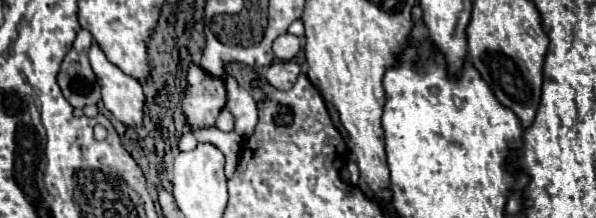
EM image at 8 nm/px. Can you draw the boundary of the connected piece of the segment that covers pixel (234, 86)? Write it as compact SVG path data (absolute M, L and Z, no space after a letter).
M223 75L223 81L227 85L227 109L235 115L235 133L243 139L249 139L255 133L255 127L259 123L259 109L255 99L249 91L239 87L235 77Z

